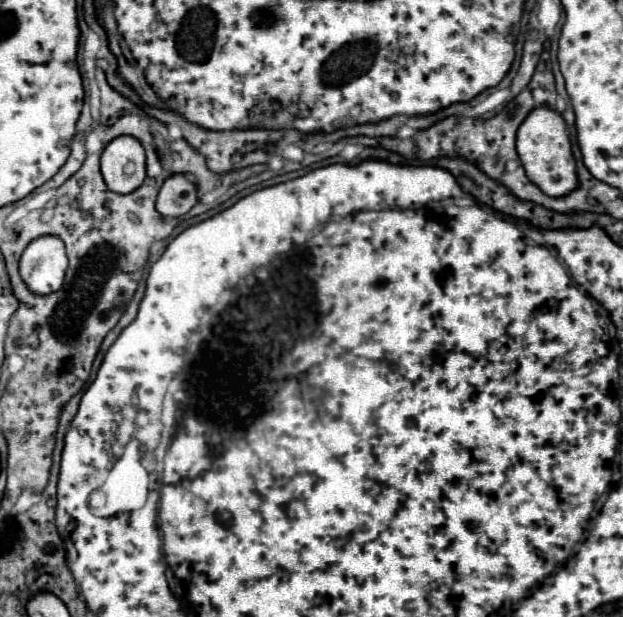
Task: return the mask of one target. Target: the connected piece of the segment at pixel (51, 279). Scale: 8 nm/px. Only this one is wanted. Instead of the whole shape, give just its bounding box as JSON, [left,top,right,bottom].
[20,235,68,293]

